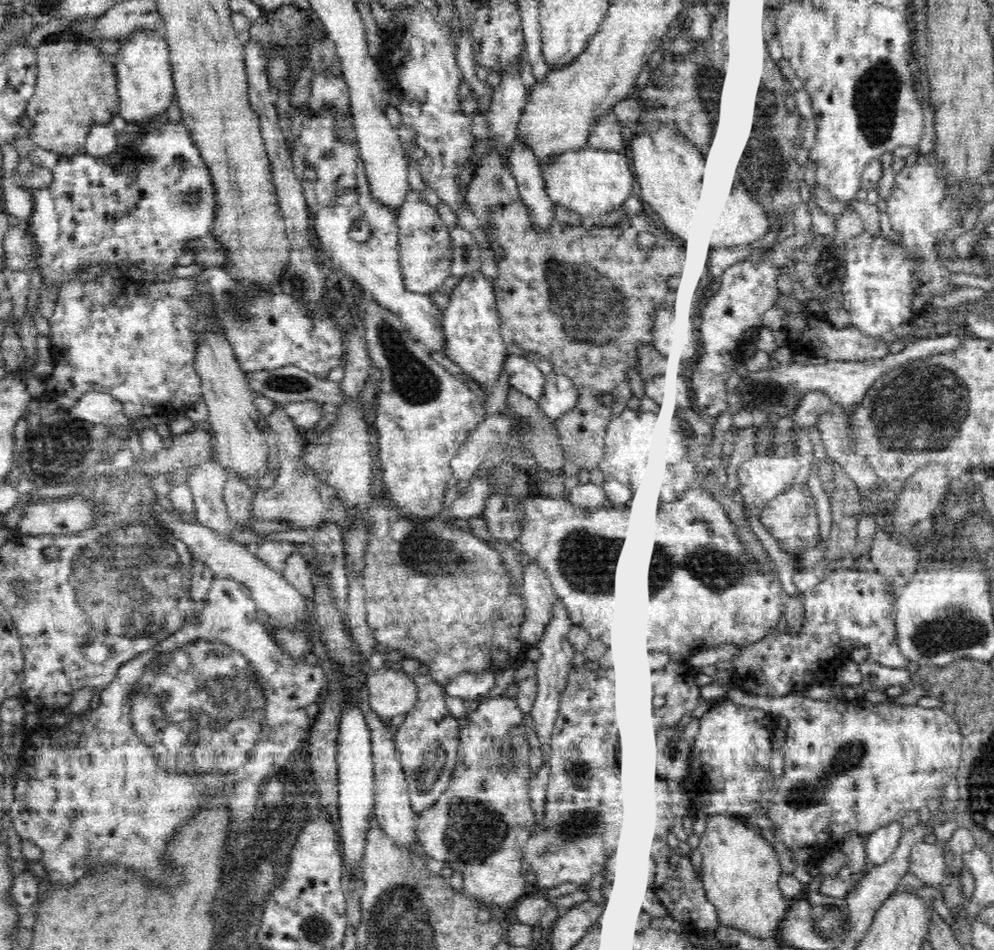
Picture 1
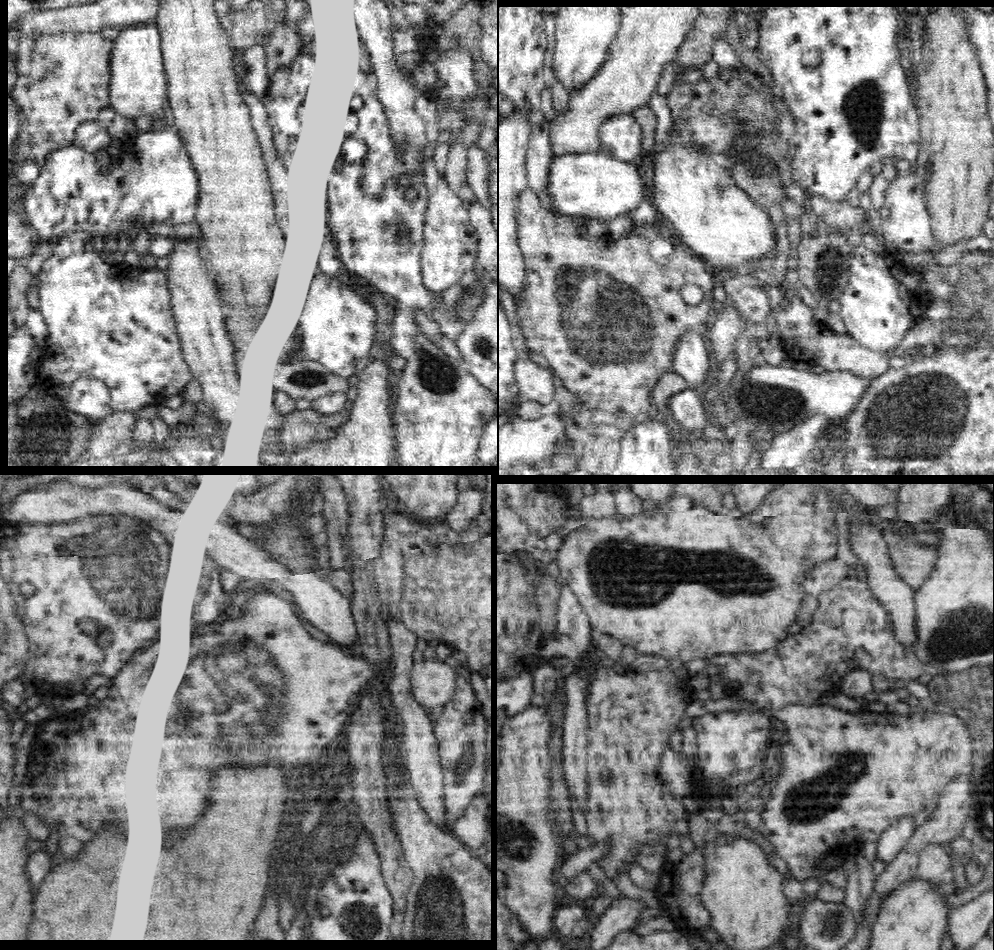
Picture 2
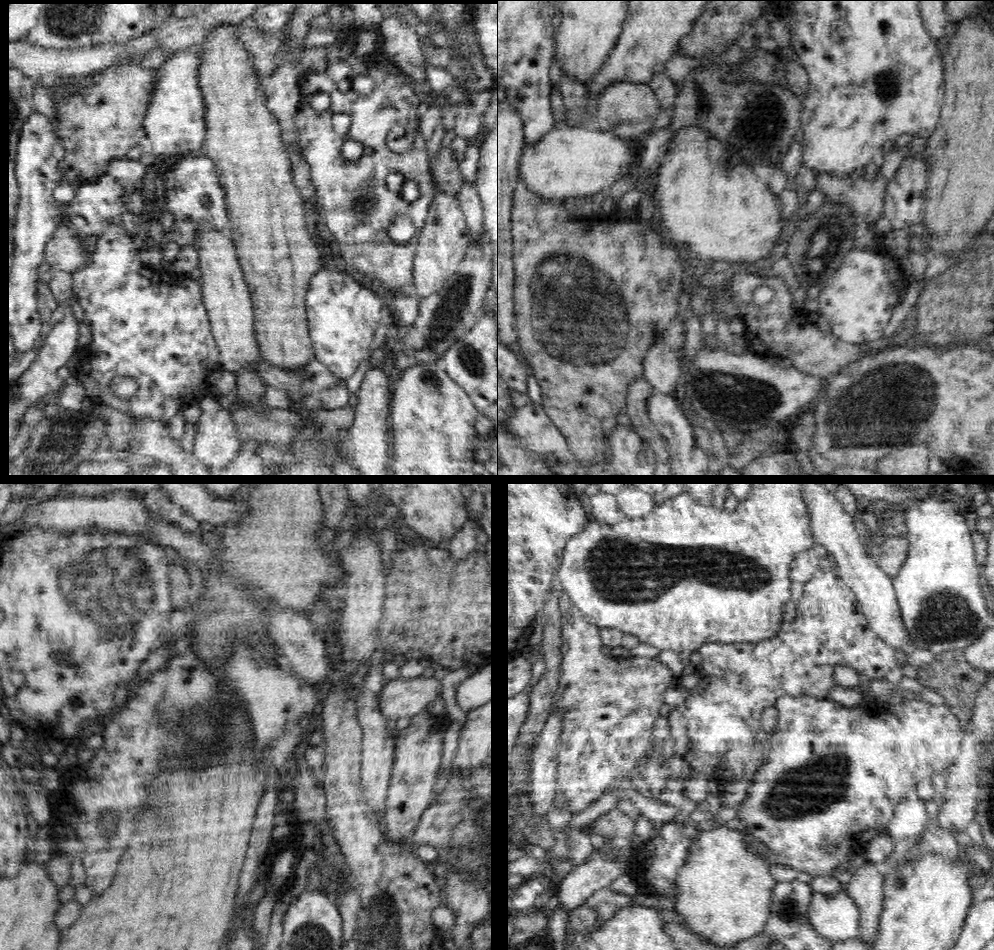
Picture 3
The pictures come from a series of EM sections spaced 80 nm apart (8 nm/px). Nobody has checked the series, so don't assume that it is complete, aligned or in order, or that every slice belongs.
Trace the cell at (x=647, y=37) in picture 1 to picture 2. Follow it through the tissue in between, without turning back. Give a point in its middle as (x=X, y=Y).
(x=657, y=14)

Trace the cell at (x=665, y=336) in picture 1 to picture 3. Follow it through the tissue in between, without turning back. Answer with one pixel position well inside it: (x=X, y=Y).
(x=661, y=367)

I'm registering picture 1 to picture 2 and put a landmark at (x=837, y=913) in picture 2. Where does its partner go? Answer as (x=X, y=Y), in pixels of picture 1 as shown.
(x=832, y=905)

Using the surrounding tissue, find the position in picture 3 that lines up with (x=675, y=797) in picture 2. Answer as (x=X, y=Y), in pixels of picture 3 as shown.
(x=655, y=780)

